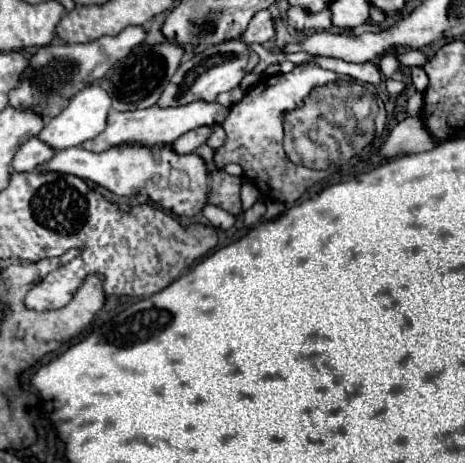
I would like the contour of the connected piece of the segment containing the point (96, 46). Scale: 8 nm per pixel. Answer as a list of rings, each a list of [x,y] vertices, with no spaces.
[[[127,27],[117,37],[101,37],[93,43],[85,45],[45,45],[39,47],[35,55],[31,55],[27,69],[21,75],[21,81],[9,93],[9,105],[15,109],[25,109],[37,113],[43,121],[53,119],[59,115],[71,97],[79,93],[85,85],[103,77],[117,61],[129,55],[133,47],[143,43],[145,31],[141,27]]]

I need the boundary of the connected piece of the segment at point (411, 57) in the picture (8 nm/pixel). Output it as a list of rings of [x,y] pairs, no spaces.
[[[391,47],[389,53],[395,55],[395,59],[403,65],[403,67],[421,67],[427,57],[421,53],[421,51],[415,51],[415,49],[409,49],[409,51],[403,51],[399,47]]]

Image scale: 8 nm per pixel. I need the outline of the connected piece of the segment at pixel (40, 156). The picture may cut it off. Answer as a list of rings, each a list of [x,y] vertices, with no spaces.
[[[31,137],[13,157],[13,171],[35,171],[37,165],[45,165],[49,159],[53,159],[57,151],[51,149],[47,143],[43,143],[39,137]]]

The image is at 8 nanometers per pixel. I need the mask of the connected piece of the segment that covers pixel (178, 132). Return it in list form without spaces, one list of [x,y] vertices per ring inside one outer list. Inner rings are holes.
[[[191,101],[187,105],[177,105],[177,107],[147,107],[147,109],[137,109],[137,111],[111,111],[107,117],[107,127],[105,131],[101,131],[97,137],[81,143],[81,149],[87,151],[105,151],[109,147],[115,145],[123,145],[123,143],[135,143],[141,141],[143,145],[163,145],[163,143],[173,143],[175,139],[179,139],[181,135],[185,135],[191,129],[197,129],[201,125],[215,125],[215,123],[223,123],[225,117],[229,115],[229,107],[215,103],[215,101]]]

